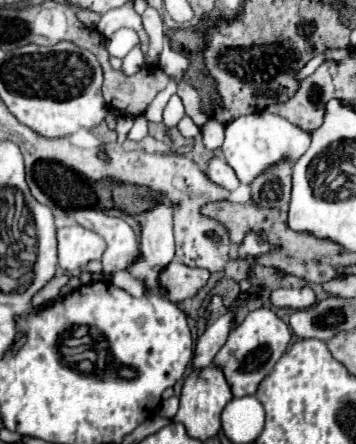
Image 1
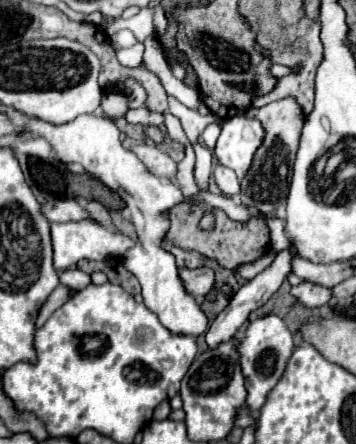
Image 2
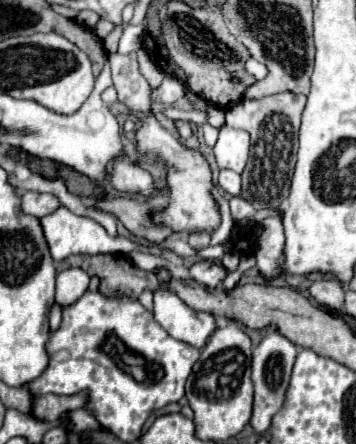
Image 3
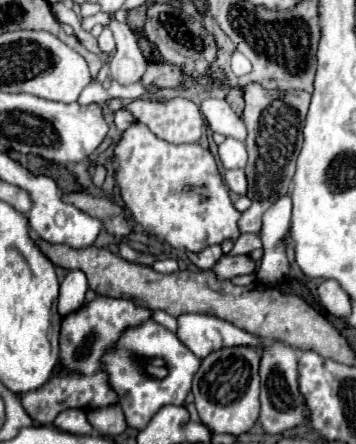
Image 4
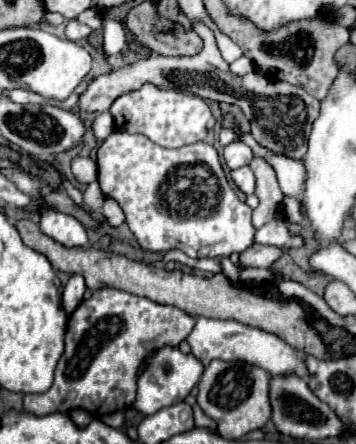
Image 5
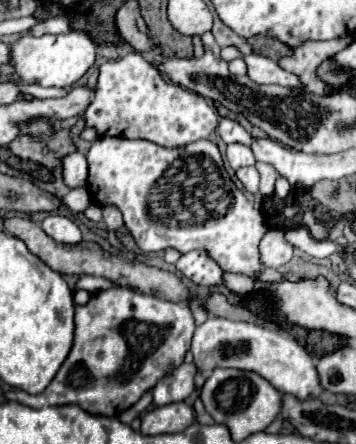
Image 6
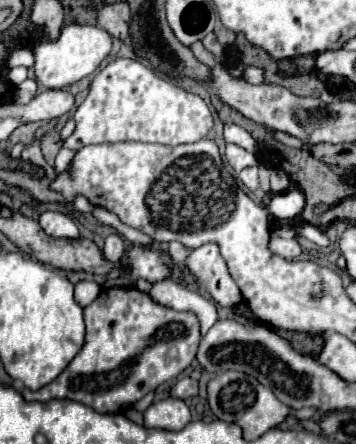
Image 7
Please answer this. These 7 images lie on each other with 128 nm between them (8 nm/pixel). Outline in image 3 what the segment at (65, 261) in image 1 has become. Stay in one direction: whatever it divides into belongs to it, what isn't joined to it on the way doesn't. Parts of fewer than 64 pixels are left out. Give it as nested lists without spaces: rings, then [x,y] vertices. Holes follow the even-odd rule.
[[[60,206],[56,208],[54,212],[46,214],[40,218],[40,224],[42,224],[42,230],[44,230],[44,236],[46,236],[46,242],[50,246],[50,252],[52,252],[52,258],[62,262],[66,260],[70,254],[128,254],[132,250],[142,250],[142,252],[150,252],[150,254],[160,256],[162,255],[162,250],[168,249],[166,242],[154,244],[151,247],[148,246],[138,246],[134,244],[132,240],[128,238],[112,238],[108,236],[108,232],[104,230],[102,224],[98,224],[94,218],[88,218],[88,216],[78,216],[78,214],[72,214],[68,208]]]

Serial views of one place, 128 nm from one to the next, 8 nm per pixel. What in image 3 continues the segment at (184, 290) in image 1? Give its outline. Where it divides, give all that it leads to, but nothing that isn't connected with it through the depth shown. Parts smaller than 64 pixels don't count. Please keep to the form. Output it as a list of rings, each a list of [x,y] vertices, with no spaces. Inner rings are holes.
[[[202,260],[190,268],[190,278],[194,278],[196,282],[208,288],[216,288],[218,284],[224,282],[226,276],[228,276],[228,270],[224,264],[214,264],[208,260]]]

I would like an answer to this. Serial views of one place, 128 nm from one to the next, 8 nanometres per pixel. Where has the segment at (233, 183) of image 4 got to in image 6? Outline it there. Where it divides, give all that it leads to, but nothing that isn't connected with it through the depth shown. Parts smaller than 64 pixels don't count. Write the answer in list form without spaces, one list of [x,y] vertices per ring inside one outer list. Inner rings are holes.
[[[254,166],[240,168],[240,170],[236,172],[236,176],[238,176],[238,180],[244,184],[244,188],[246,188],[248,192],[252,192],[252,194],[258,192],[258,170],[256,170]]]

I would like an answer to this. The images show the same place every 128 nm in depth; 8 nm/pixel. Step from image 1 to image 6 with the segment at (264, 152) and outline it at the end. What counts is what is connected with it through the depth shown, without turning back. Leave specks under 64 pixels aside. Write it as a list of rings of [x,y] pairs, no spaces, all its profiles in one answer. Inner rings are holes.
[[[228,144],[226,158],[234,170],[238,170],[242,166],[254,166],[254,162],[256,162],[252,150],[244,144]]]

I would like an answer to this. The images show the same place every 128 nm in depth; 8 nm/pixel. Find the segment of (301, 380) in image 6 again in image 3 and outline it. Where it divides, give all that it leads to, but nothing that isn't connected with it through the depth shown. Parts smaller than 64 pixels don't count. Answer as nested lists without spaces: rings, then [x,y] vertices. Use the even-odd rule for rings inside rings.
[[[162,270],[160,274],[160,280],[164,282],[162,288],[158,288],[154,292],[154,318],[156,322],[176,340],[182,340],[194,348],[202,348],[206,344],[206,340],[210,338],[210,334],[218,328],[216,326],[216,318],[212,314],[206,314],[206,312],[198,312],[198,310],[192,310],[188,308],[176,294],[172,294],[168,288],[166,288],[166,282],[170,280],[170,274],[166,270]]]

